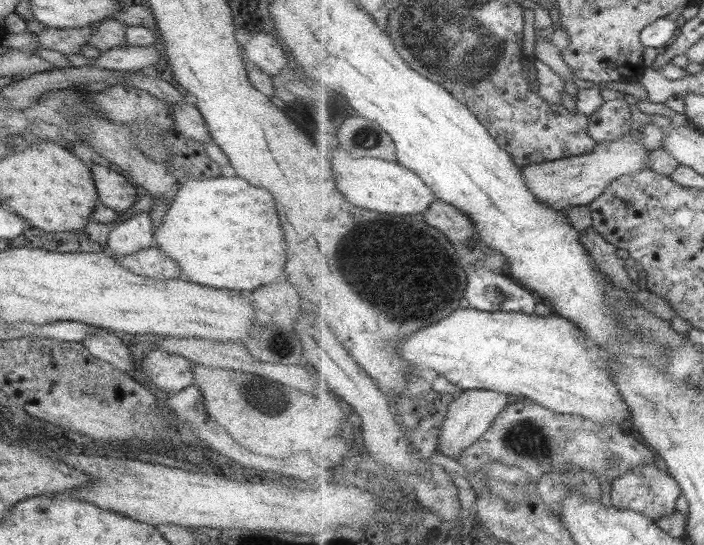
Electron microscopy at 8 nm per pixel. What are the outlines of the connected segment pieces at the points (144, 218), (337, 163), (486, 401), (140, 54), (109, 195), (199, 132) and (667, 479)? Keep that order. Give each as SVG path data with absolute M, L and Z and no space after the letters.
M149 212L136 214L117 224L109 233L107 252L110 257L126 256L154 247L154 231Z
M334 144L334 172L338 172L338 184L342 184L342 192L346 192L348 200L364 206L368 210L390 215L420 216L429 210L439 199L437 193L414 169L383 158L354 157L349 150Z
M476 388L474 390L461 389L455 393L455 399L450 402L448 418L446 418L442 430L440 451L458 461L474 443L480 441L494 426L500 413L508 404L510 405L510 402L508 402L510 398L508 398L509 394L504 392L476 390Z
M154 44L150 46L116 46L110 50L102 50L102 55L90 59L89 65L108 70L130 72L152 66L160 60L161 53Z
M93 164L91 171L99 194L99 202L102 205L117 213L126 212L134 206L138 198L136 186L123 171L100 164Z
M192 99L182 104L170 105L173 106L175 130L178 130L186 138L195 140L196 142L212 142L213 136Z
M643 464L632 472L627 472L613 483L612 490L612 501L616 508L629 508L656 521L678 512L678 500L683 495L682 485L678 480L670 472L665 472L654 464Z

